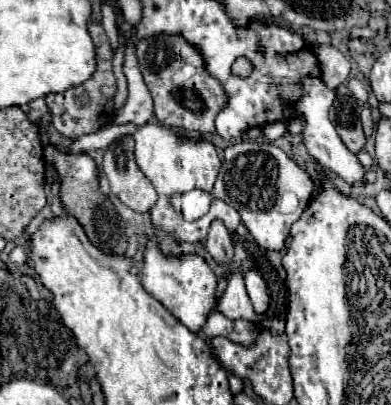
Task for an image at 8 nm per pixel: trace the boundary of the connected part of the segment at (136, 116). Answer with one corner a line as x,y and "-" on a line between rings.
131,41
127,43
123,71
129,81
129,97
127,97
127,103
123,105
123,109
117,111
115,123
121,123
121,125
133,123
133,125
141,127
153,117
153,99
151,99
151,93
147,91
147,85
143,83

